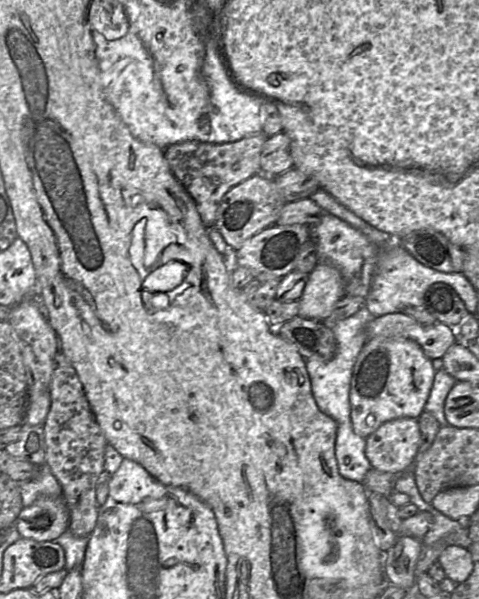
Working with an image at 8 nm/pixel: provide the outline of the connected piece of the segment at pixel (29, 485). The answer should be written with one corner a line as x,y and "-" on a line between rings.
38,466
38,470
38,475
34,479
19,481
24,507
32,505
41,497
62,497
62,487
49,466

